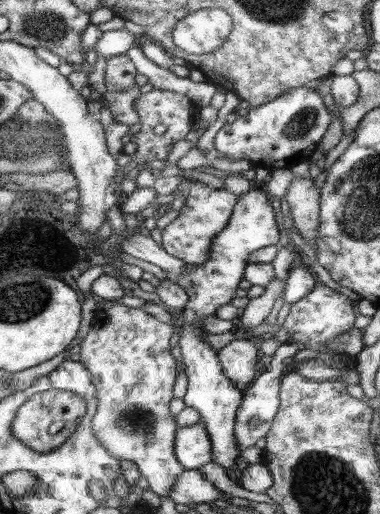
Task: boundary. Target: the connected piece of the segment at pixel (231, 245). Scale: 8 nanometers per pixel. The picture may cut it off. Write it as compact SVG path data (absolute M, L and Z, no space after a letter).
M251 189L237 198L227 228L214 238L209 251L209 259L202 263L185 263L185 273L175 281L189 296L183 311L183 325L179 333L179 346L183 357L184 373L188 378L188 388L183 397L186 407L200 413L201 424L211 439L213 463L221 465L226 471L233 471L237 465L239 448L233 431L235 417L244 390L237 389L222 371L218 352L202 337L203 323L206 316L215 315L219 307L231 302L239 282L244 279L249 254L259 249L276 246L280 242L279 227L275 211L271 206L271 197L261 189Z

